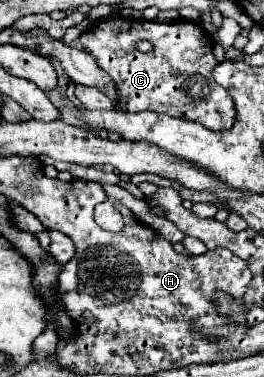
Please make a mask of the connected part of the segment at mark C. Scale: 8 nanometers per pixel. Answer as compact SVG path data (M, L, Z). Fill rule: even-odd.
M123 16L103 18L83 32L79 40L97 60L97 66L111 76L119 94L119 104L127 112L165 112L175 118L205 124L209 130L229 130L233 126L233 100L211 76L217 66L213 56L215 42L197 22L151 22ZM139 40L149 40L153 50L139 52Z

